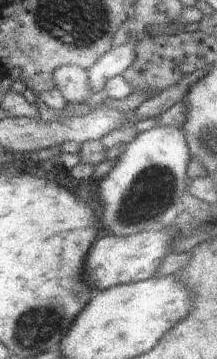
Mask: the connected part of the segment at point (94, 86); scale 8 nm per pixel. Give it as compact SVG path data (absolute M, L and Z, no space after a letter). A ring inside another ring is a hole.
M131 36L127 44L120 44L113 47L111 51L104 54L96 63L87 69L89 78L89 94L95 94L105 88L106 82L114 76L121 75L133 62L135 58L135 42L138 38Z

